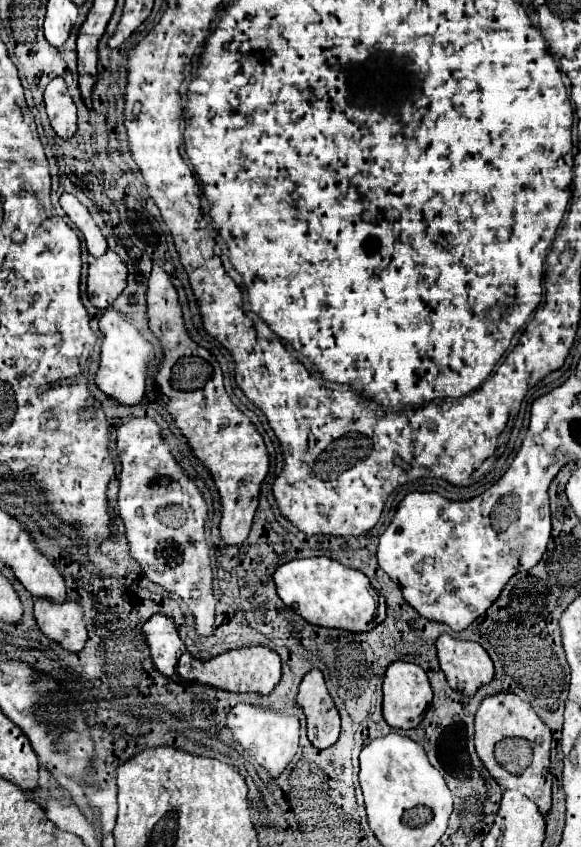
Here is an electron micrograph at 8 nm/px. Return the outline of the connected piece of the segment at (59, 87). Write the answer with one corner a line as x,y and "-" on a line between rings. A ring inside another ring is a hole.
56,77
48,83
44,91
44,103
50,125
56,135
62,139
70,139
76,133
76,105
68,95
64,79

